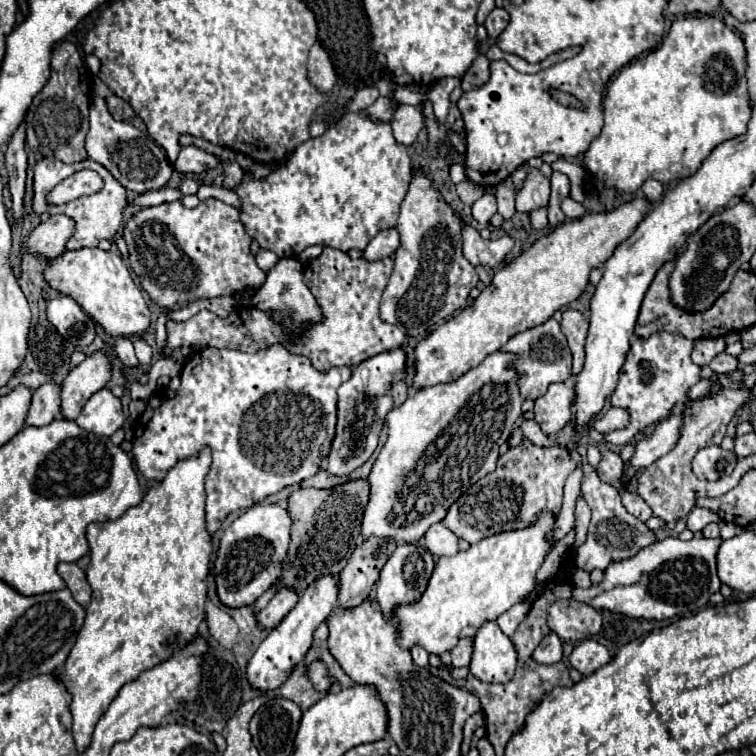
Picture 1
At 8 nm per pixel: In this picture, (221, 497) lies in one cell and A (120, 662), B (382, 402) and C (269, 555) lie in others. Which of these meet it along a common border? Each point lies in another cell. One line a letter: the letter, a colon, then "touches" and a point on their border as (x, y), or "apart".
A: touches (204, 480)
B: touches (336, 415)
C: touches (251, 506)

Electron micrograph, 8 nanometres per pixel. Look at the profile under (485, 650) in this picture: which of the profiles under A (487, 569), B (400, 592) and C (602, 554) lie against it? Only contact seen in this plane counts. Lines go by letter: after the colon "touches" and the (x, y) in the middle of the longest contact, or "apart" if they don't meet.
A: touches (481, 626)
B: apart
C: apart

